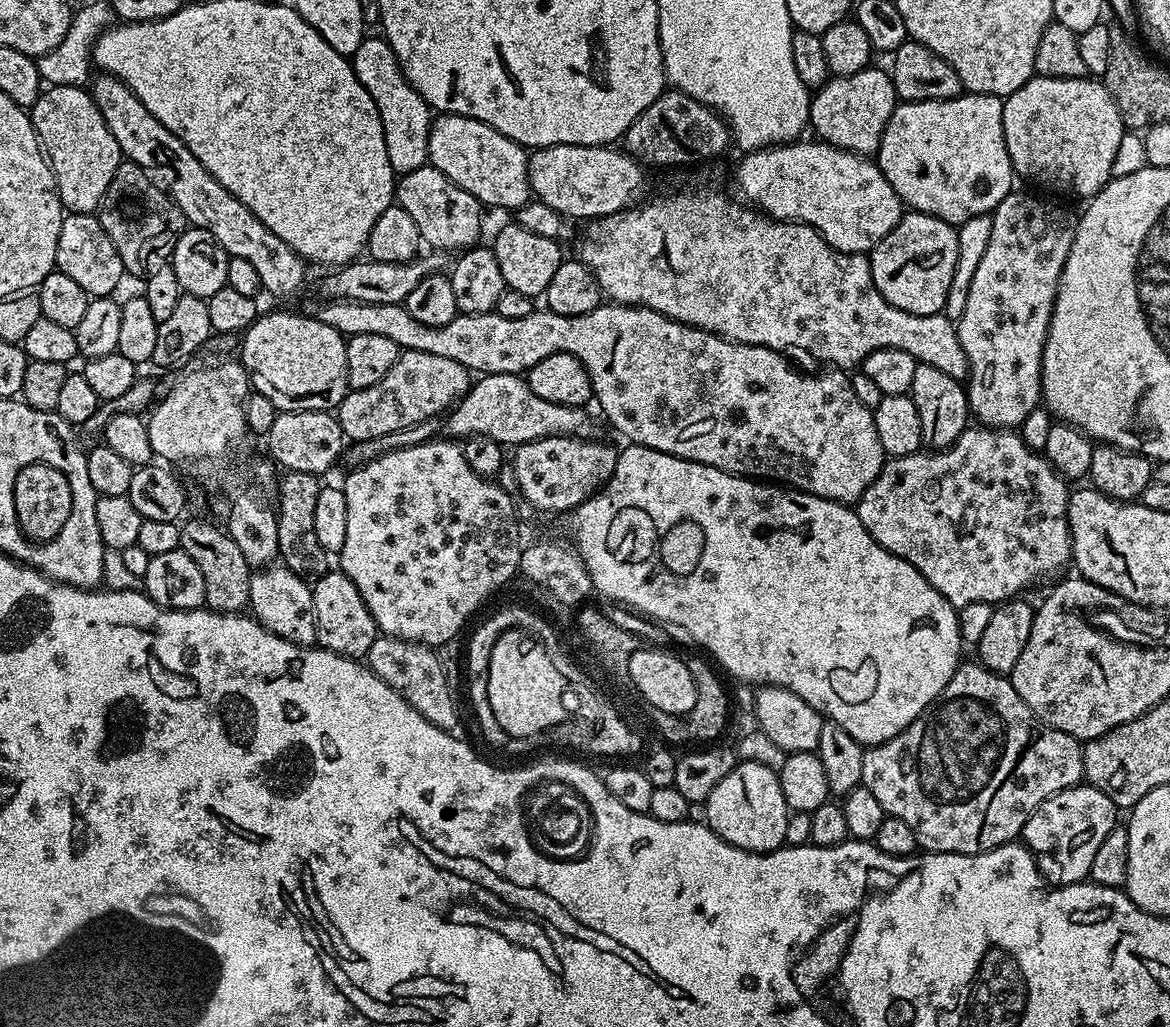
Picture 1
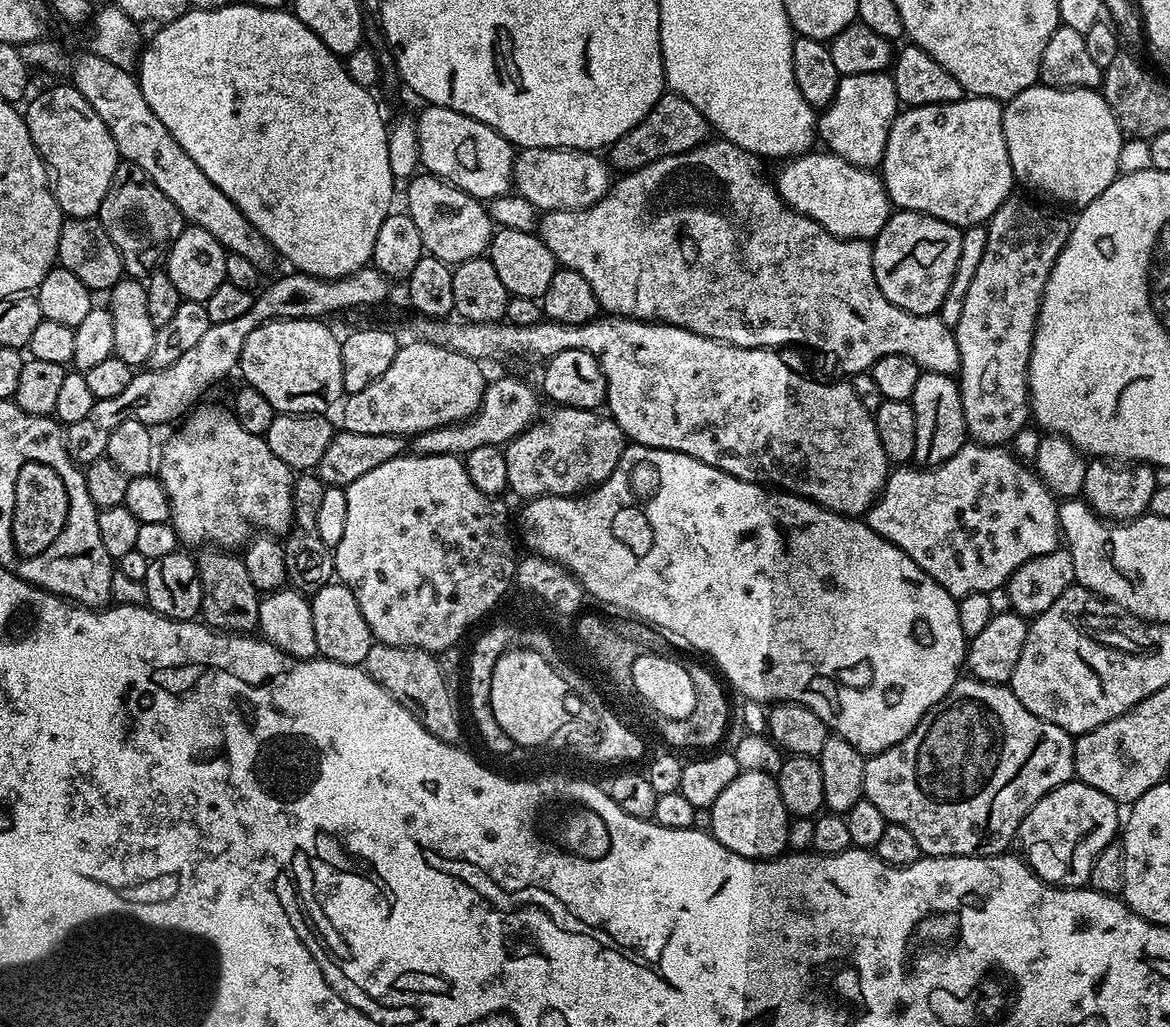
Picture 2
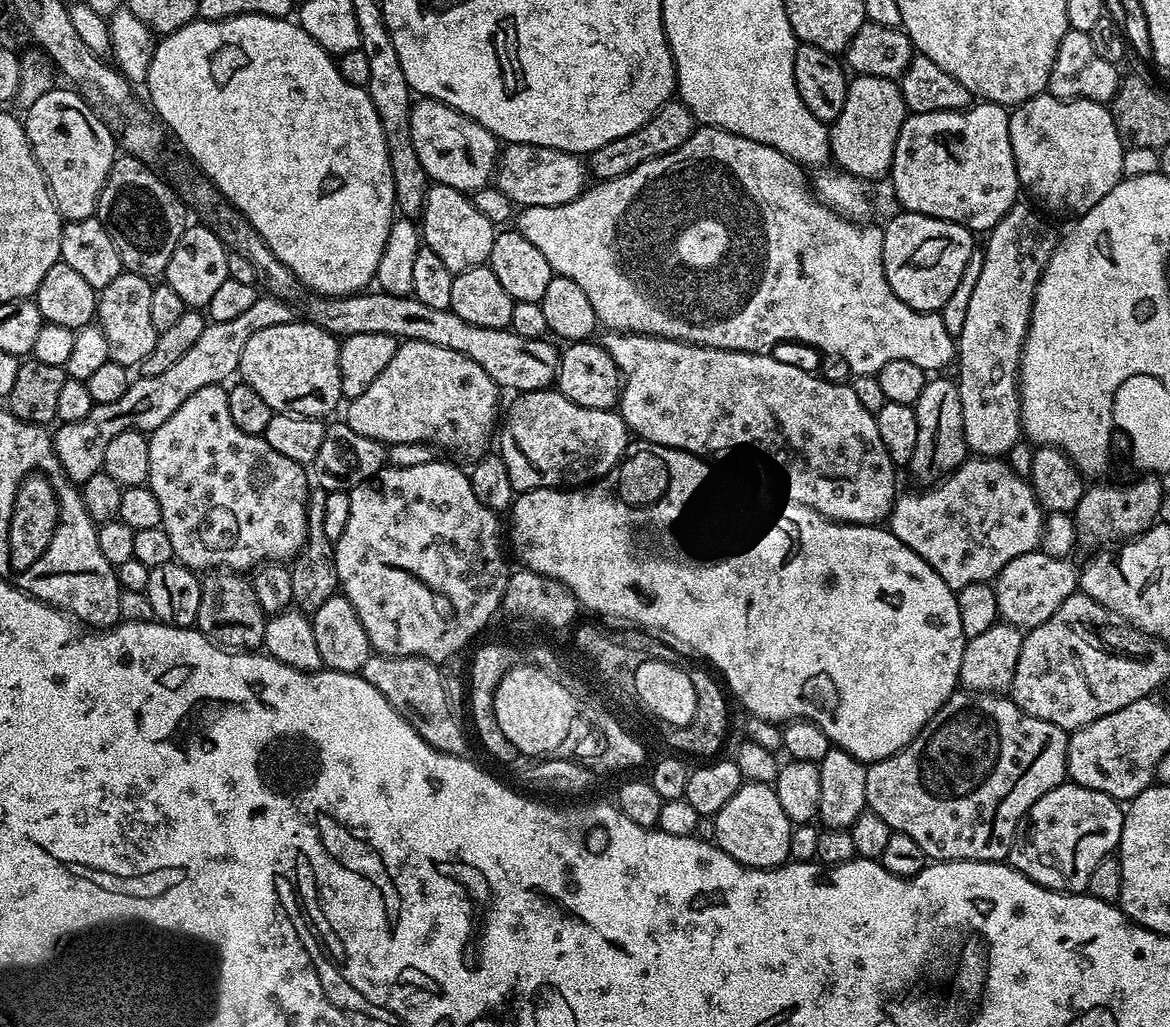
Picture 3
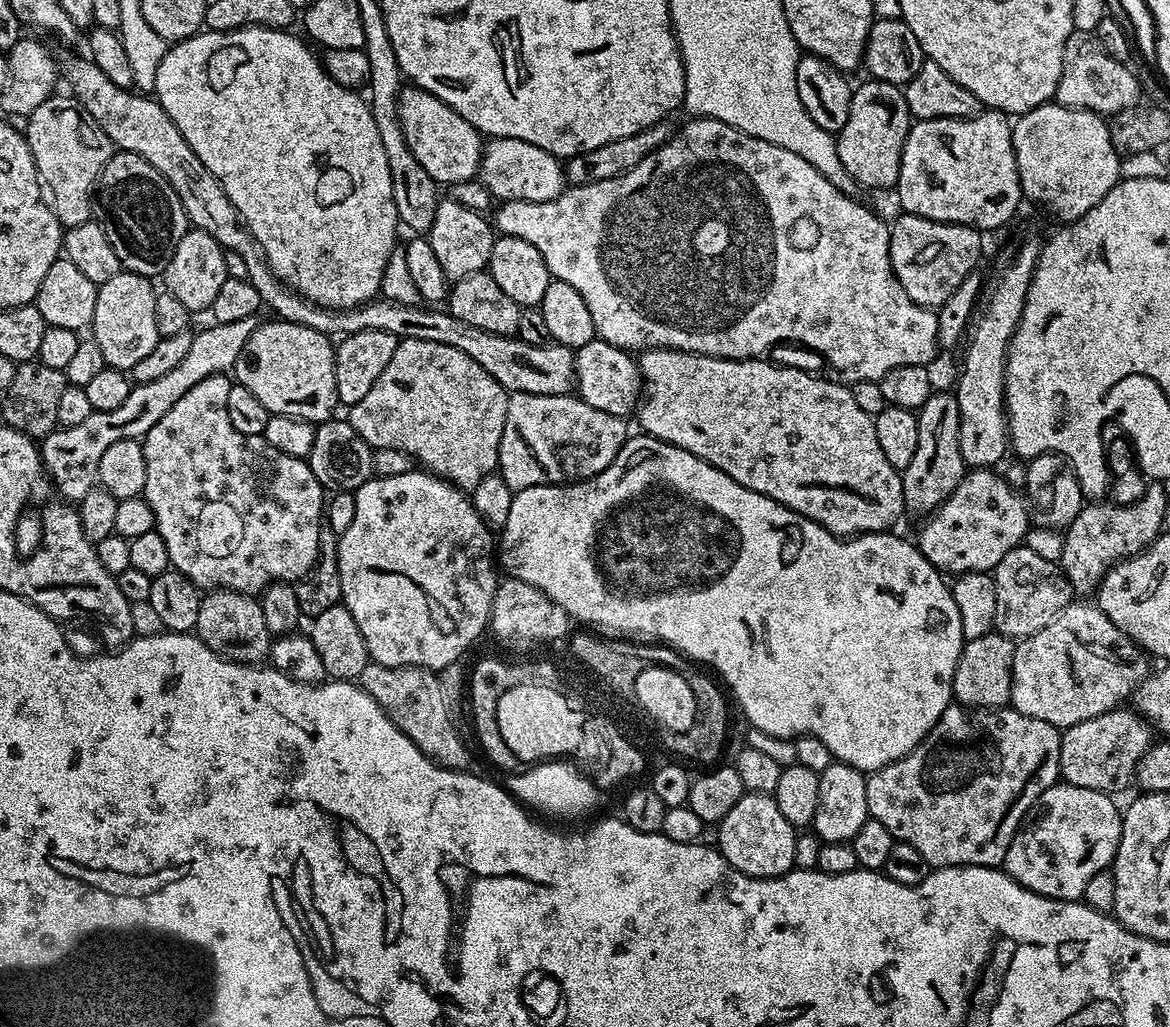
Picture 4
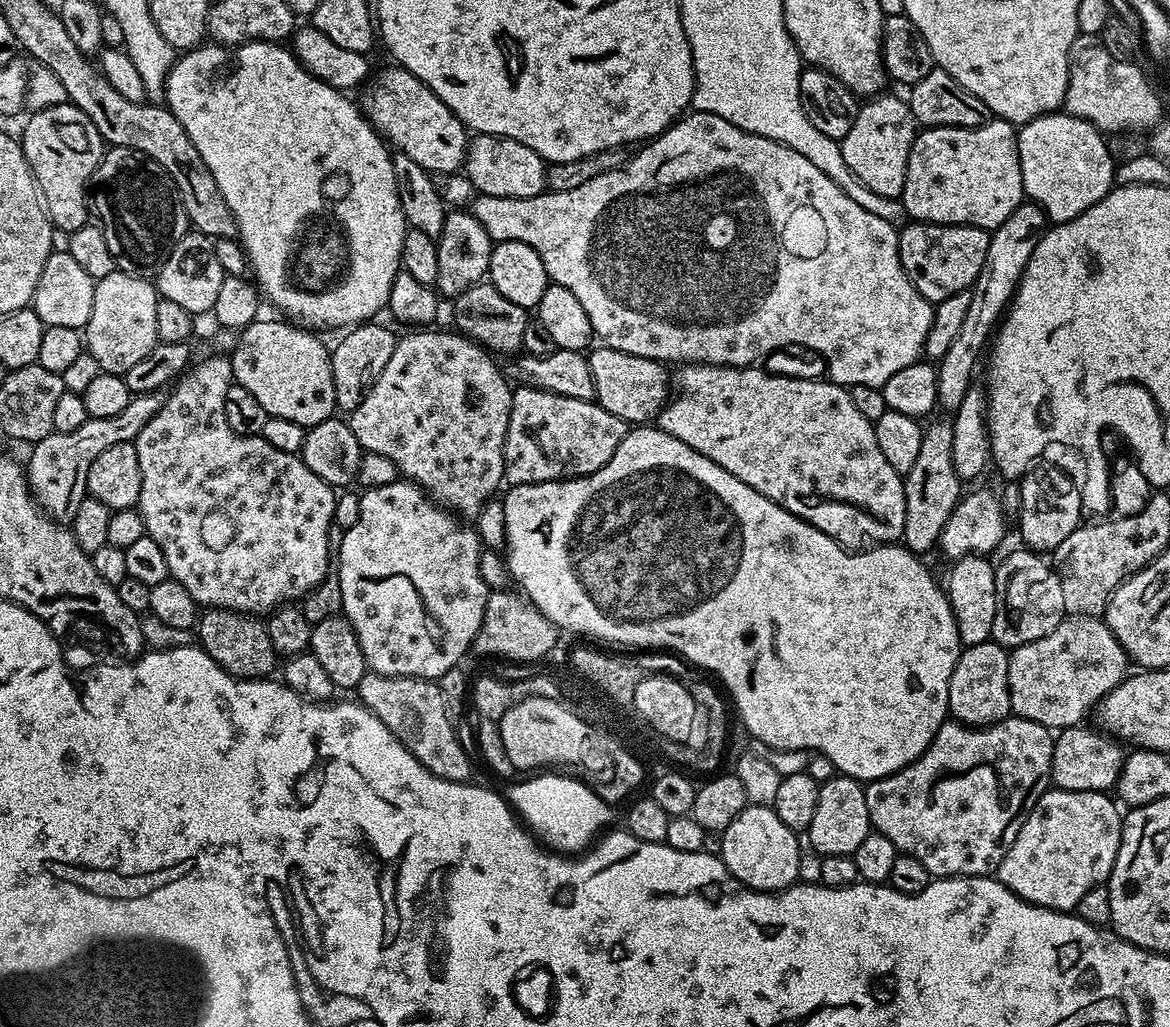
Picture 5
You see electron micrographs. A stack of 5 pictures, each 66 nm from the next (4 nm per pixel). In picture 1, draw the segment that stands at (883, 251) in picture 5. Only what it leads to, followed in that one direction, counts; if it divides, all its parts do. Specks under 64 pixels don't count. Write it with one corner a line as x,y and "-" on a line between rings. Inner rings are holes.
708,180
694,185
692,192
672,192
669,196
654,197
649,204
644,203
637,203
633,207
625,208
623,212
615,212
609,216
601,216
599,220
591,221
585,227
588,229
585,230
584,237
580,240
578,259
592,271
594,278
598,278
601,293
609,301
649,308
666,318
712,332
715,336
723,336
724,339
732,340
736,344
756,344
759,348
773,350
801,348
802,351
809,352
810,355
817,356
820,360
829,360
832,363
829,365
840,370
852,370
863,365
865,358
874,354
874,350
893,348
894,350
906,350
906,354
910,354
919,363
938,366
938,370
942,370
942,374
950,374
950,378
961,382
967,381
968,359
960,345
956,324
943,314
915,316
890,307
886,298
882,298
882,294
874,286
872,261
867,255
859,252
839,252
830,247
810,226
794,224
787,220
774,220
751,206
745,206
743,203
735,204
722,189
712,188
712,184

